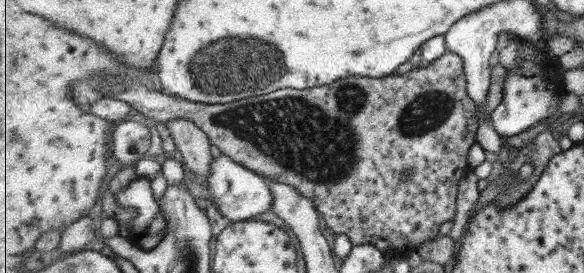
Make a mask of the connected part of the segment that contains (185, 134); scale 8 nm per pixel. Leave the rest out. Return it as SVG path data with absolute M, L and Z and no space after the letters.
M175 119L163 124L168 127L170 136L181 152L181 159L186 166L191 172L204 176L208 182L211 175L210 164L214 159L209 135L195 122L187 119Z

